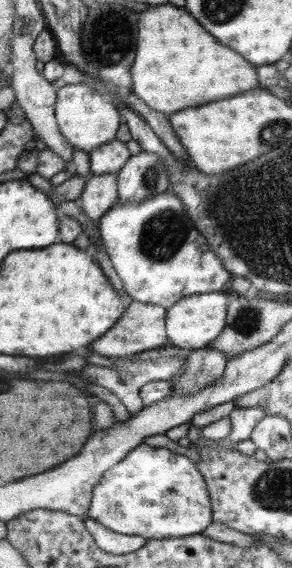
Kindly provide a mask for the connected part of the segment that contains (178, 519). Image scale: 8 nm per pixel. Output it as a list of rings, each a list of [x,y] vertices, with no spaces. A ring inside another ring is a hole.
[[[142,442],[103,475],[102,481],[95,487],[87,516],[122,535],[139,535],[148,540],[188,537],[202,533],[212,523],[210,499],[206,477],[194,461],[186,455],[170,453],[166,447],[151,447]]]

